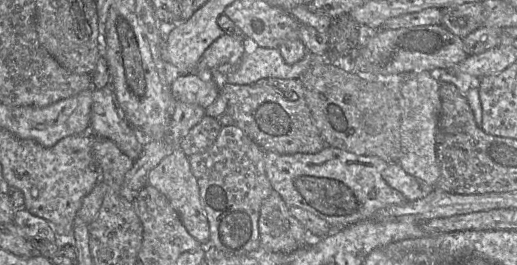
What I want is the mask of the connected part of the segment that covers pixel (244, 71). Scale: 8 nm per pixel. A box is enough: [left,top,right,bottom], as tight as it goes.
[226,47,316,85]

